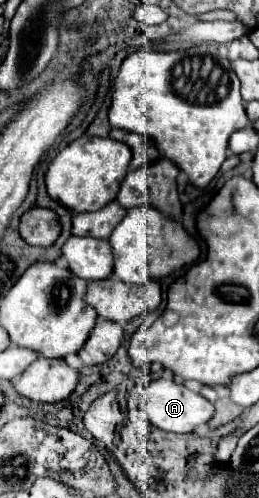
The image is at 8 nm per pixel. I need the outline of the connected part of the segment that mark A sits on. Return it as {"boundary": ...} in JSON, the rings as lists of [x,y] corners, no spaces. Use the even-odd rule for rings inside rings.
{"boundary":[[[158,379],[148,385],[146,411],[150,417],[150,425],[154,425],[162,431],[172,431],[172,433],[192,433],[198,425],[208,423],[214,417],[214,405],[208,399],[186,389],[184,385],[178,385],[174,381],[166,381],[166,379]]]}

